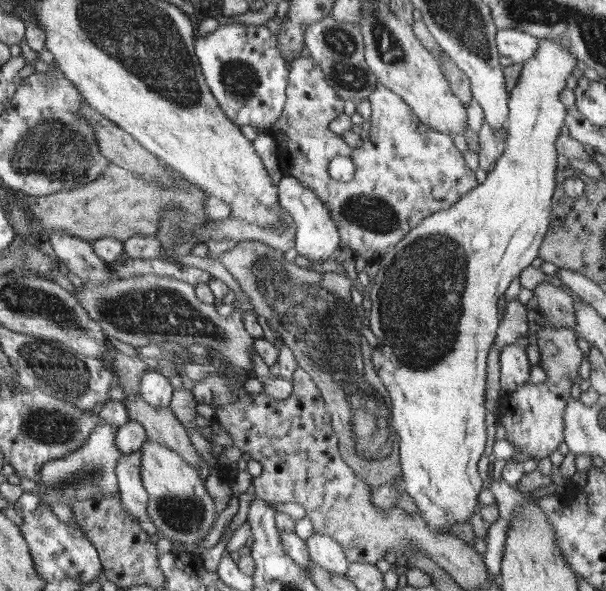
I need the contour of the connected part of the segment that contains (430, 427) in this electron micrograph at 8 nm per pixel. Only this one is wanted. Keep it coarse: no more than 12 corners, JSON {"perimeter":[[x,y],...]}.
{"perimeter":[[540,39],[502,157],[379,259],[373,362],[436,532],[483,497],[487,359],[539,256],[560,92]]}

